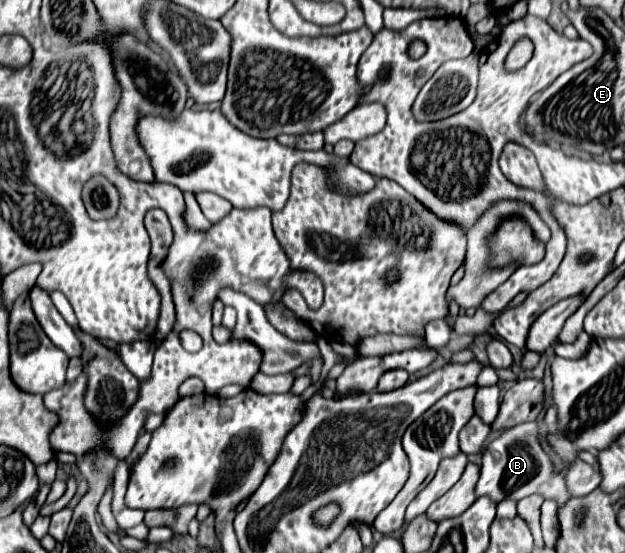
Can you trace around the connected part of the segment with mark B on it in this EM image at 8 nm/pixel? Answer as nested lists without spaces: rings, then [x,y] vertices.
[[[535,422],[505,430],[485,446],[481,460],[481,478],[475,486],[475,496],[487,496],[493,502],[501,502],[505,498],[521,500],[529,494],[541,494],[543,498],[557,500],[559,508],[563,508],[571,500],[571,494],[565,488],[565,478],[561,476],[559,468],[555,468],[553,458],[543,452],[539,444]]]

